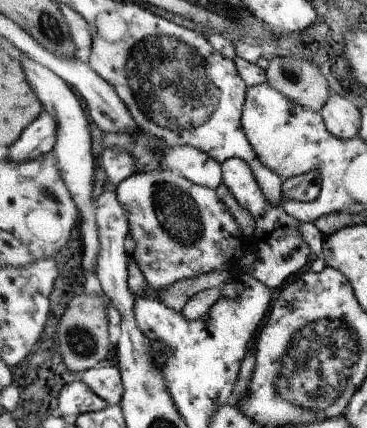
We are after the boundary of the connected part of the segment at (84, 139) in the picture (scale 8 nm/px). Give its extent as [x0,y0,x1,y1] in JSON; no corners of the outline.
[22,56,102,274]

